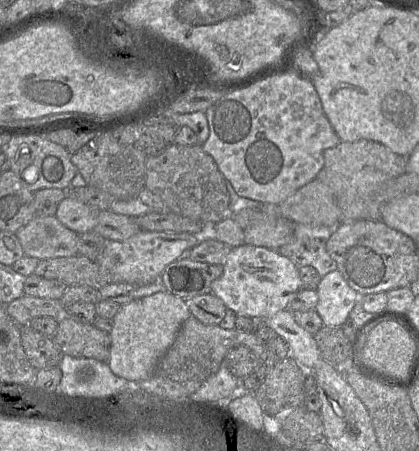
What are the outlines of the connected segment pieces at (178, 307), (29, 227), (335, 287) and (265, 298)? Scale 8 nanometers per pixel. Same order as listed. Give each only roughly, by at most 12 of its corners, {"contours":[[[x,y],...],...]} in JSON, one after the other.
{"contours":[[[158,292],[121,305],[107,364],[150,378],[191,313]],[[36,216],[16,236],[26,256],[78,255],[78,234]],[[338,271],[323,276],[315,311],[341,327],[360,298]],[[231,249],[211,293],[237,316],[266,320],[303,289],[277,250]]]}

